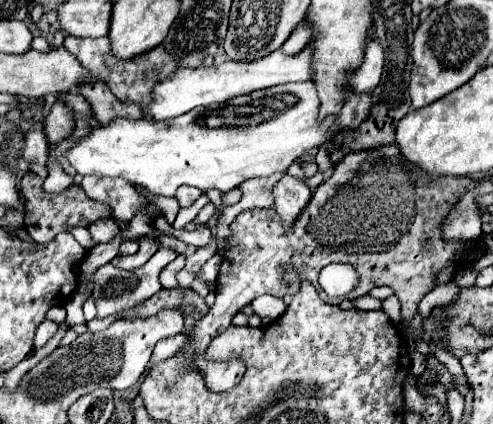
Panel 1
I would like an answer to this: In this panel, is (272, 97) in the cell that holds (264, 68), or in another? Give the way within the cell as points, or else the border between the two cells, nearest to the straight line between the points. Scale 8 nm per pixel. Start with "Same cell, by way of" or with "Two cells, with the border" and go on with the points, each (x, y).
Two cells, with the border (193, 110), (197, 107), (222, 104), (222, 102), (227, 102), (236, 96), (248, 95), (256, 90), (265, 90), (280, 84), (311, 81)

